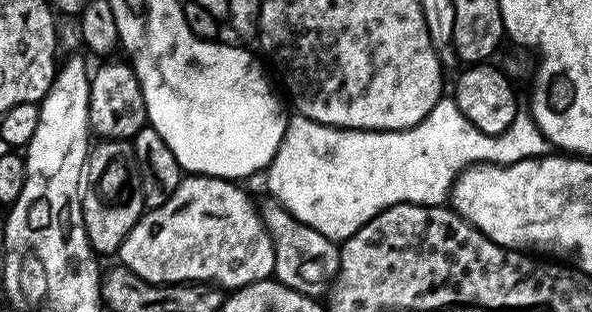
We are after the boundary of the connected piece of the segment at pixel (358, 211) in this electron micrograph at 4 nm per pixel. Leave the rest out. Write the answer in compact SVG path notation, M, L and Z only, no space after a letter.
M444 97L420 121L420 125L412 125L407 131L352 131L345 127L330 127L327 123L317 123L304 116L295 114L289 120L287 131L280 141L268 170L265 172L266 183L275 200L283 205L296 221L311 226L317 233L335 241L352 237L356 229L360 229L372 217L376 217L384 209L397 203L423 203L425 207L443 206L450 198L450 190L458 176L467 167L475 163L515 163L521 159L535 159L547 154L552 144L544 137L529 110L519 109L516 117L512 117L512 125L504 129L504 133L488 136L460 109L453 98Z

